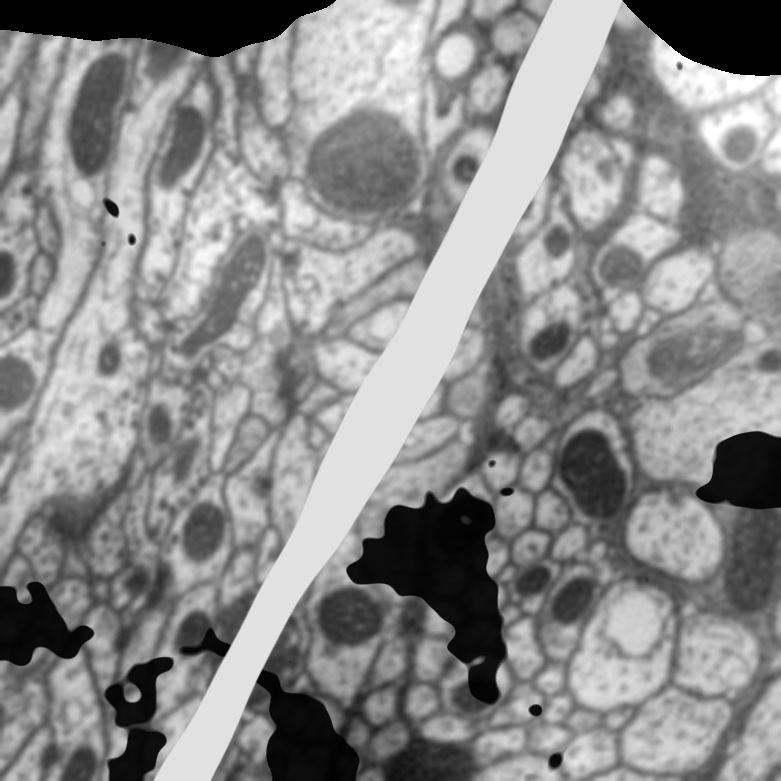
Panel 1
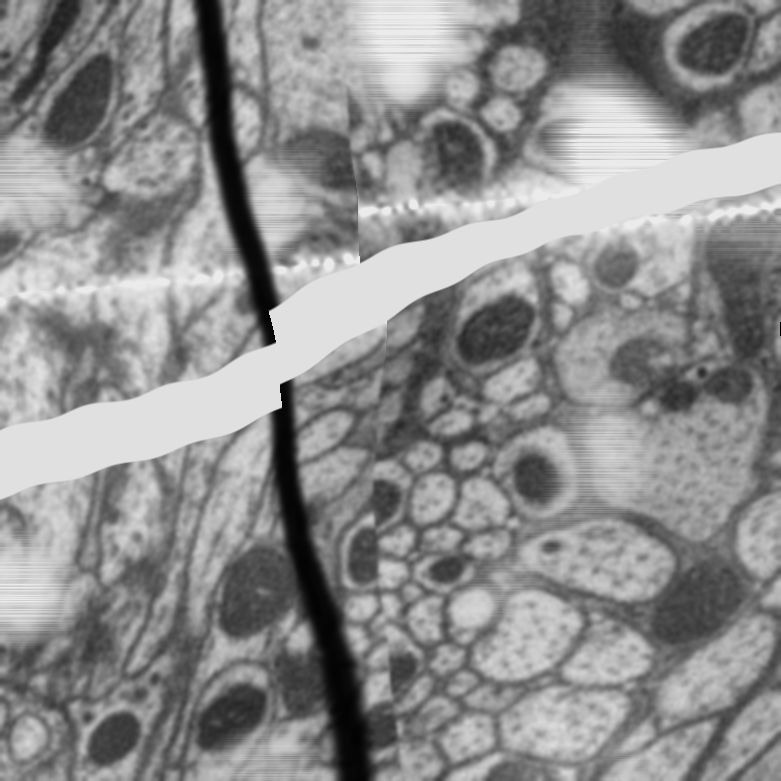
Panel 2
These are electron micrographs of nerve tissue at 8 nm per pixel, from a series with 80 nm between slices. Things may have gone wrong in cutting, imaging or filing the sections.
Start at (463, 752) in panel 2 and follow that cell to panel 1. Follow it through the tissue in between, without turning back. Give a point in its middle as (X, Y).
(592, 753)

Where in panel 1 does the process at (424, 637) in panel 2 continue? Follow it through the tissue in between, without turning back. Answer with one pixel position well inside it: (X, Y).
(519, 644)

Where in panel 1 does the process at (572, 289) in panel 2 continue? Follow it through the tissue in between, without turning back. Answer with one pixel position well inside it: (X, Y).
(627, 310)

